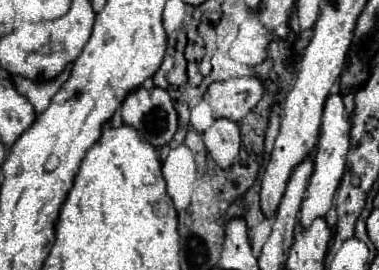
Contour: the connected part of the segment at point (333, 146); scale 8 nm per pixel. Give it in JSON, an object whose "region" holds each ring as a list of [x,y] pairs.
{"region":[[[330,94],[324,106],[324,114],[322,114],[322,128],[320,128],[320,138],[318,138],[318,150],[314,156],[314,174],[310,178],[308,184],[308,198],[302,204],[300,210],[300,226],[308,228],[312,224],[312,220],[326,216],[326,212],[332,206],[332,198],[334,192],[342,180],[344,168],[346,168],[346,154],[350,148],[350,116],[344,114],[344,96],[338,94]]]}

